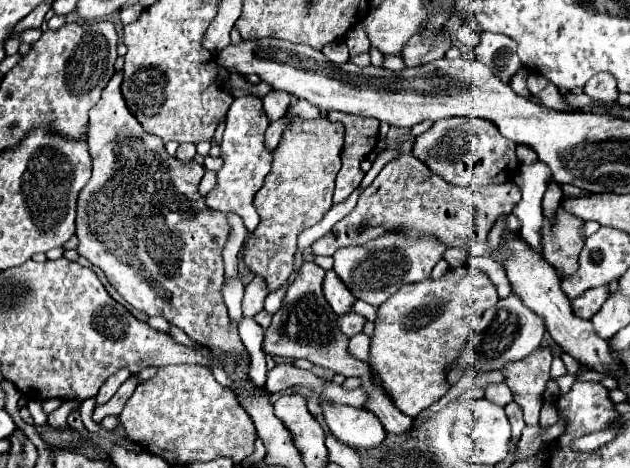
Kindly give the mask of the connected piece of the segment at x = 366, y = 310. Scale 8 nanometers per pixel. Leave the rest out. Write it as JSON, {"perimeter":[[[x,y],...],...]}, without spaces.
{"perimeter":[[[357,301],[357,303],[353,305],[353,313],[359,313],[359,315],[367,317],[367,319],[373,321],[373,323],[375,323],[375,317],[377,317],[377,309],[371,307],[371,305],[367,305],[367,303],[363,303],[363,301]]]}

